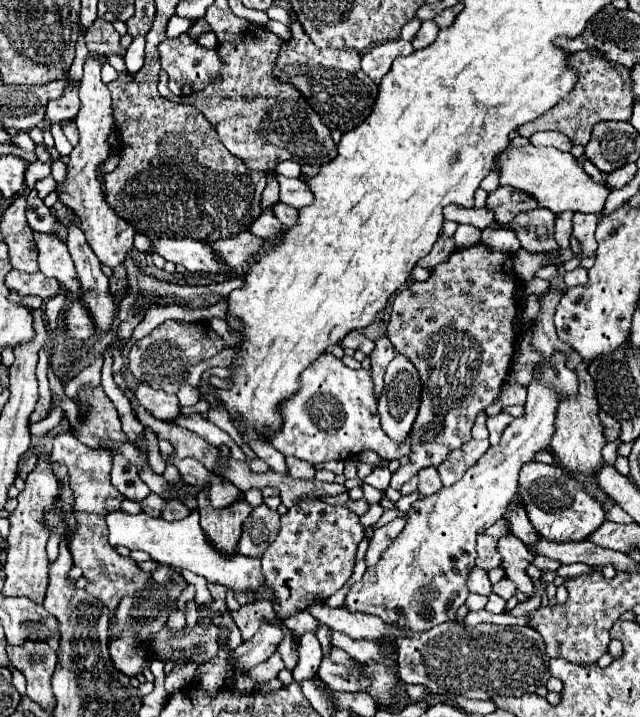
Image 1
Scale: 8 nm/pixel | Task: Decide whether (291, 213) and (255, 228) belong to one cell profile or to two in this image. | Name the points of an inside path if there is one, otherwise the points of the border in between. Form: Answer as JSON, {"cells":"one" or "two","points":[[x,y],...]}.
{"cells":"two","points":[[271,209],[277,220],[284,226],[284,229]]}

